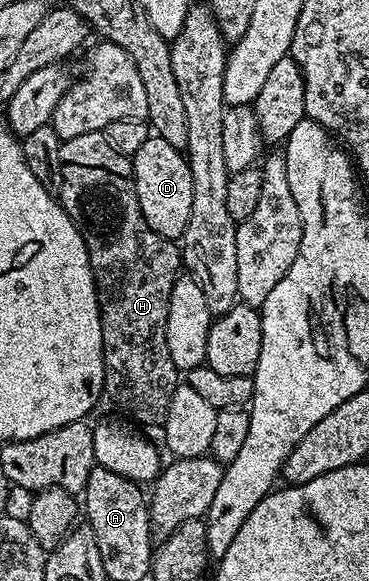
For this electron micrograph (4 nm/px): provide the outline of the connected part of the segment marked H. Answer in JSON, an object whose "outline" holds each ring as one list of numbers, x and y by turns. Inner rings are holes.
{"outline":[[104,133,64,139,55,158,59,163,60,182,62,178,59,201,83,236,93,269,93,282,97,285,106,368,104,393,108,397,110,394,118,406,116,409,134,423,142,427,164,423,171,396,179,385,179,372,171,360,171,352,167,352,167,304,171,288,183,266,178,243,147,228,147,220,143,220,139,196,135,192,130,155,115,152,115,148,107,144]]}

